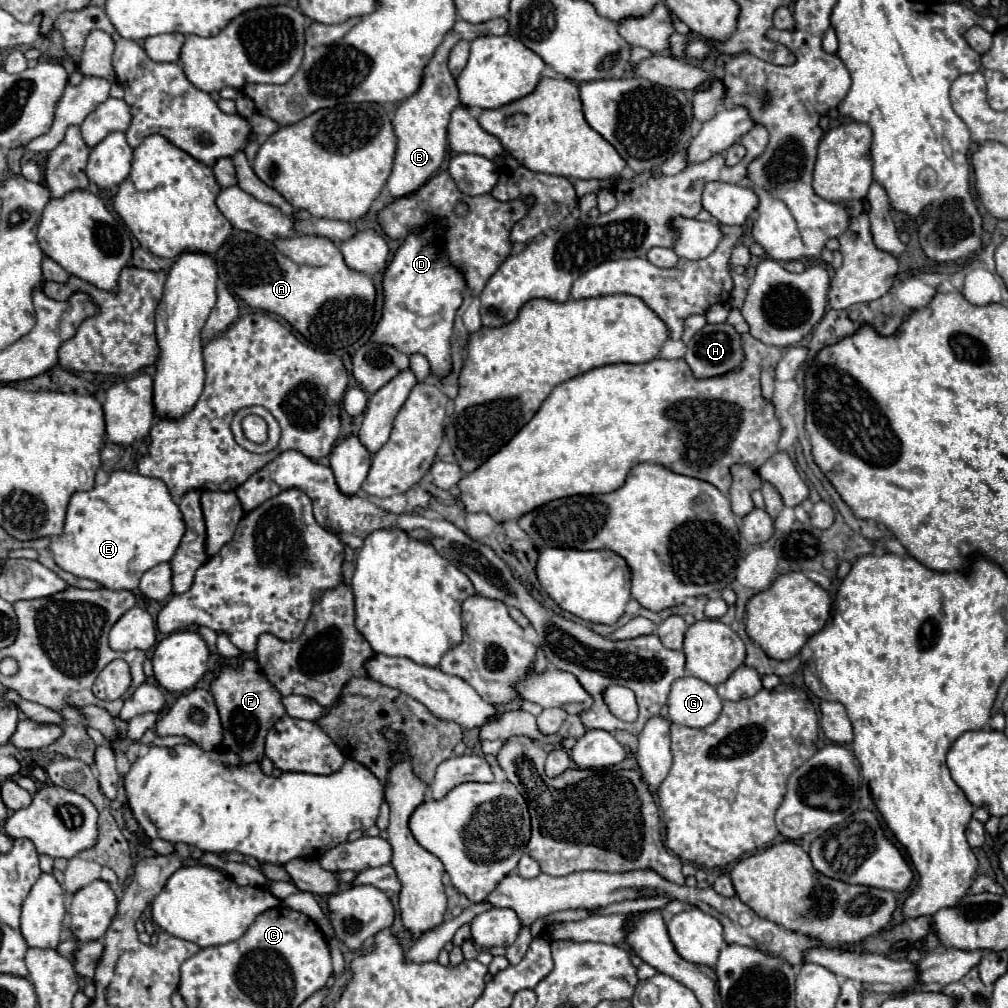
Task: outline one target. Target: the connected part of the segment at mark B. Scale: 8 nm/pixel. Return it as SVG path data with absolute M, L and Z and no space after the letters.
M494 18L482 24L470 24L466 20L456 20L454 28L446 34L444 42L438 46L434 58L430 64L424 68L424 78L422 86L416 94L406 98L392 120L396 138L398 138L398 150L394 158L394 168L388 178L388 192L392 198L402 198L410 196L414 190L418 190L422 184L426 184L432 176L438 174L444 156L446 156L446 128L450 122L452 110L460 104L458 100L458 86L456 80L452 78L448 70L448 54L452 46L458 40L474 40L478 36L488 36L488 34L506 34L508 32L508 20L506 18Z

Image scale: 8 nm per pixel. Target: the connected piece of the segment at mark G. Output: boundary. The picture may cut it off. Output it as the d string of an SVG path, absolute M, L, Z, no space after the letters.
M684 676L672 684L668 708L668 718L674 724L704 728L718 718L722 710L722 700L712 684L694 676Z

